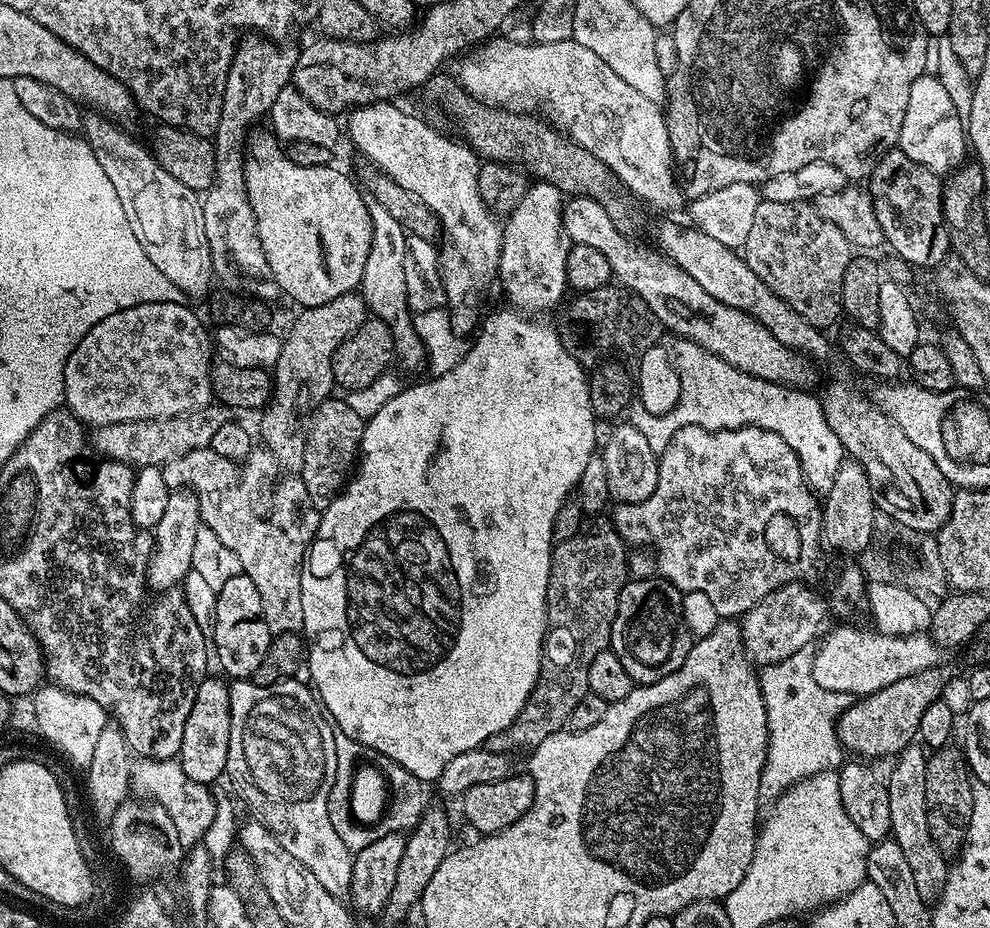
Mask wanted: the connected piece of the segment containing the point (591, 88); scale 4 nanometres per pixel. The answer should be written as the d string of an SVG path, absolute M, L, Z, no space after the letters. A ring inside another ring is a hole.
M493 38L463 57L458 83L469 96L506 112L532 114L541 108L569 140L606 162L645 205L653 204L660 214L679 206L682 188L674 171L668 121L661 105L622 82L594 50L586 50L577 40L519 44L500 39Z

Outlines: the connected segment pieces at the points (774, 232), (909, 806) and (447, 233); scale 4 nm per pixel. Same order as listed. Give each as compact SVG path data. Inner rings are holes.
M761 199L758 210L754 210L754 222L750 226L750 235L746 237L742 255L750 270L754 270L754 274L762 278L767 288L778 294L778 298L789 304L806 323L828 330L839 318L840 308L842 312L842 282L846 266L854 258L854 249L838 230L838 226L823 220L811 203L770 202Z
M913 742L903 748L895 757L892 773L886 776L888 797L890 798L891 837L898 842L902 856L909 863L914 886L924 900L939 895L948 876L949 865L933 841L928 827L926 810L926 766L929 753L919 743ZM932 895L932 896L931 896Z
M377 102L375 104L361 104L349 111L348 136L352 144L365 156L371 167L380 169L398 184L402 190L414 194L436 215L440 224L444 249L438 252L439 273L442 286L445 288L446 311L448 321L454 334L461 338L477 331L482 316L476 311L488 292L488 287L494 284L500 266L500 251L502 250L503 227L498 223L497 213L490 211L486 202L482 202L482 194L478 194L478 170L481 161L467 143L459 139L451 140L440 132L435 132L424 120L403 112L396 102Z

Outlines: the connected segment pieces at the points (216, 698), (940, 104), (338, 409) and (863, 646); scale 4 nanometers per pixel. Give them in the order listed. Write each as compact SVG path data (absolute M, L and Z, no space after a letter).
M205 676L202 686L198 686L198 694L194 694L194 706L190 706L190 718L186 718L186 726L182 730L178 757L186 778L195 784L209 786L215 785L215 780L225 775L226 754L230 750L230 694L228 684L217 676Z
M925 74L919 76L910 86L910 102L902 118L899 151L905 152L914 162L937 174L951 174L965 163L966 124L956 113L956 104L948 93L948 88L936 76Z
M329 398L310 414L304 433L304 461L301 462L298 475L310 494L313 506L323 510L339 496L354 465L358 460L360 439L364 433L365 421L354 410L350 410L347 399Z
M836 628L828 637L825 635L815 645L816 656L814 652L811 657L812 677L814 682L818 682L818 686L822 686L822 690L834 690L838 694L850 694L854 698L869 696L890 686L890 682L898 682L898 678L910 678L910 674L918 674L927 668L935 668L941 663L942 649L932 640L931 635L915 632L909 636L883 636L875 630L867 631L862 632L858 628Z

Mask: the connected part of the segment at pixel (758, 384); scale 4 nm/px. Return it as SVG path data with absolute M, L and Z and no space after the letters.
M682 343L679 353L680 374L683 376L683 399L677 412L664 420L664 436L672 436L679 428L703 428L706 432L721 432L724 428L765 428L778 434L790 446L800 463L804 481L817 494L826 494L830 486L834 486L834 474L838 466L844 463L846 453L842 442L834 430L830 430L830 422L826 422L823 403L816 400L808 390L801 390L782 384L771 384L769 380L754 378L726 362L722 362L714 354L710 354L697 344Z

